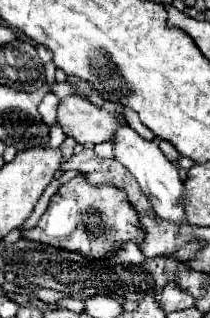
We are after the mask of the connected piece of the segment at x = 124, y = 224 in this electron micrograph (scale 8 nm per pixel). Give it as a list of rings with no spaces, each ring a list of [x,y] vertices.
[[[80,174],[58,188],[34,228],[22,230],[22,238],[70,252],[80,252],[82,256],[88,256],[88,260],[106,258],[108,252],[114,252],[118,244],[126,240],[140,244],[140,236],[138,212],[128,204],[124,192],[114,186],[92,188]]]

